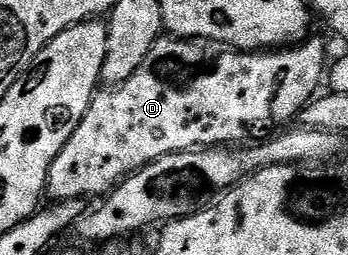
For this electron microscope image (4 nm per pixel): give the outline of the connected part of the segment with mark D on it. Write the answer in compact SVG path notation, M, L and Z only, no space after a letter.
M173 35L159 37L156 44L152 47L152 51L148 51L148 59L144 59L144 63L140 63L140 67L136 71L136 75L132 75L132 79L128 79L123 85L106 87L94 94L94 102L88 107L84 119L80 119L80 127L76 127L76 131L72 131L72 139L68 139L68 143L64 143L60 155L56 155L56 159L52 163L48 182L49 196L52 195L51 198L54 201L77 201L79 199L91 199L90 197L98 199L109 193L125 177L130 176L132 173L137 173L139 169L152 164L153 161L160 159L164 155L183 153L189 149L200 149L203 147L222 147L227 143L234 143L230 141L236 140L241 135L242 129L256 124L261 117L274 116L278 121L286 121L289 117L297 118L300 111L305 109L314 100L316 94L319 92L318 84L321 81L323 84L324 78L328 73L326 45L320 38L313 37L311 36L309 39L293 47L283 47L269 51L232 49L229 45L221 45L219 41L209 41L203 37L191 37L189 39Z

